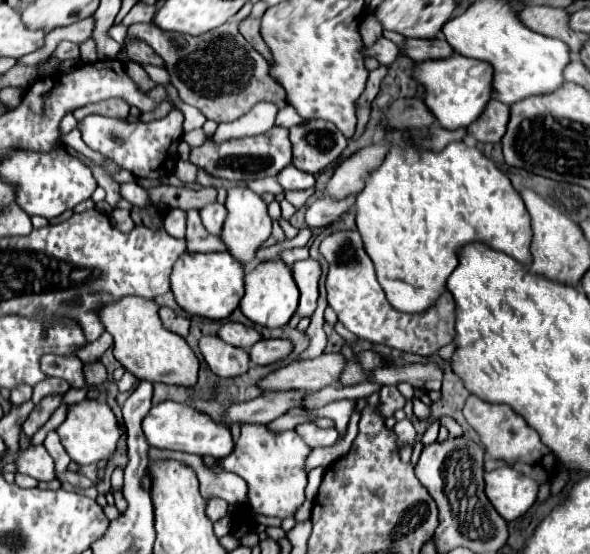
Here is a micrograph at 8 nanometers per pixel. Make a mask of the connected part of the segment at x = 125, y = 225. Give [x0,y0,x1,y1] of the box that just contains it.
[111,209,135,233]

